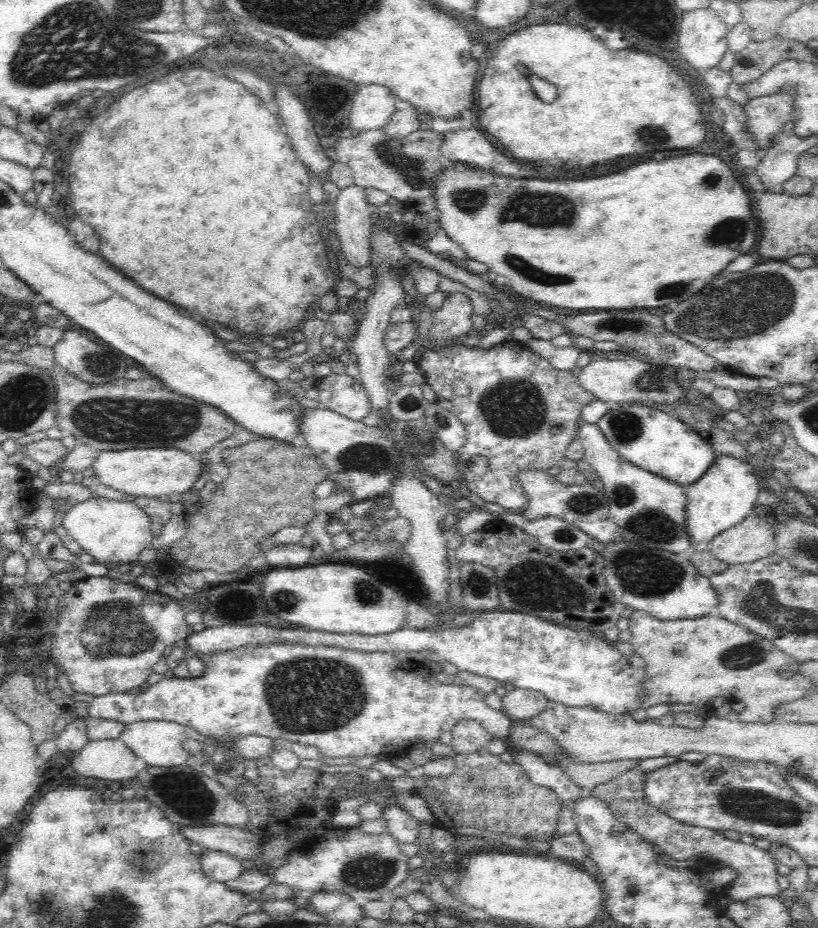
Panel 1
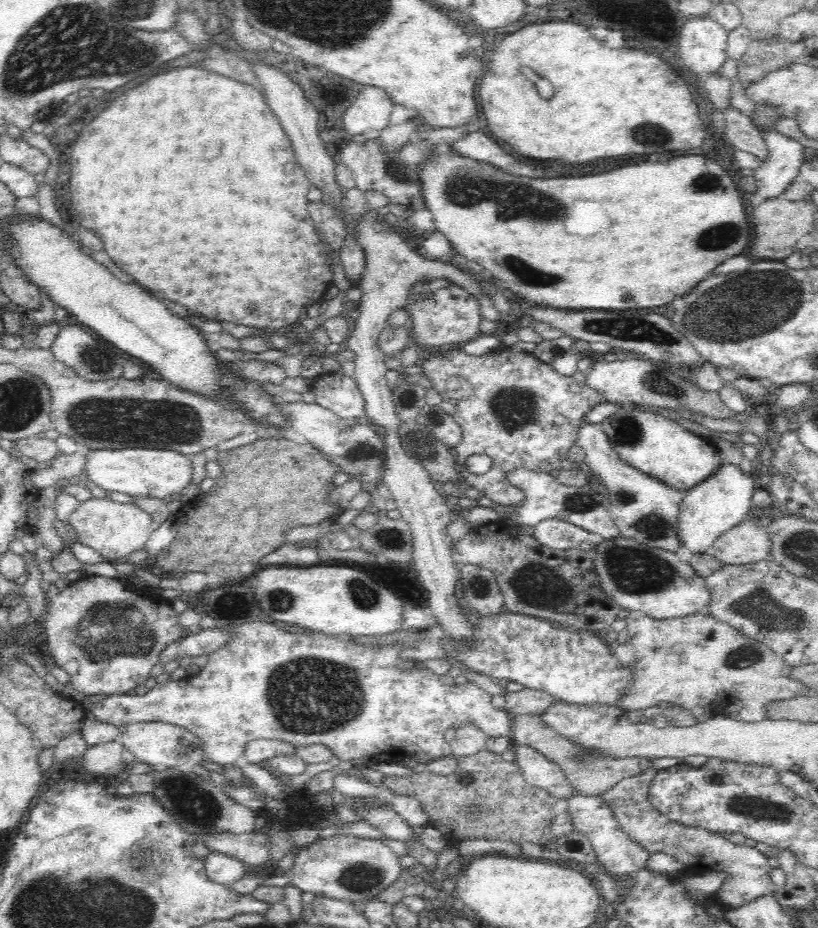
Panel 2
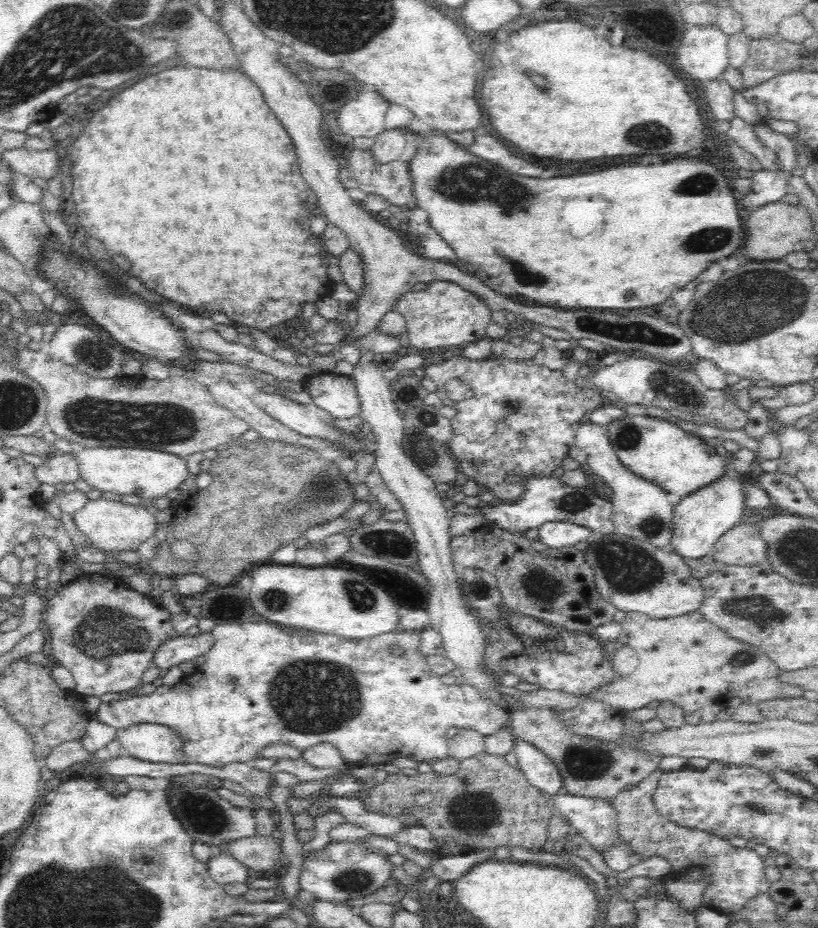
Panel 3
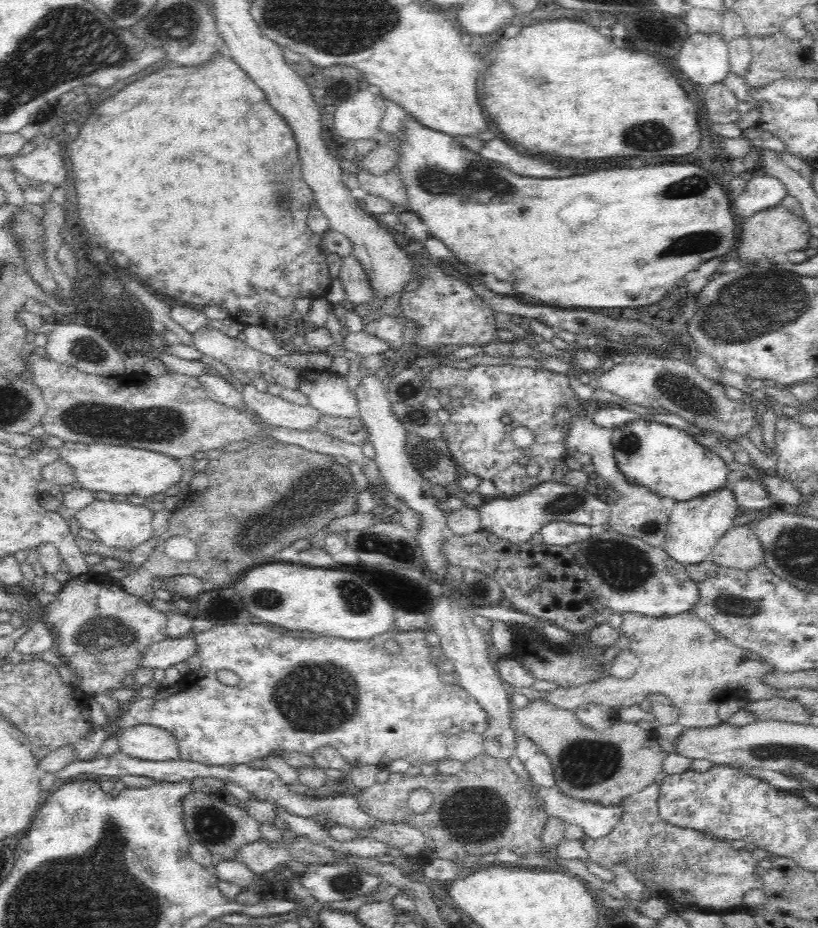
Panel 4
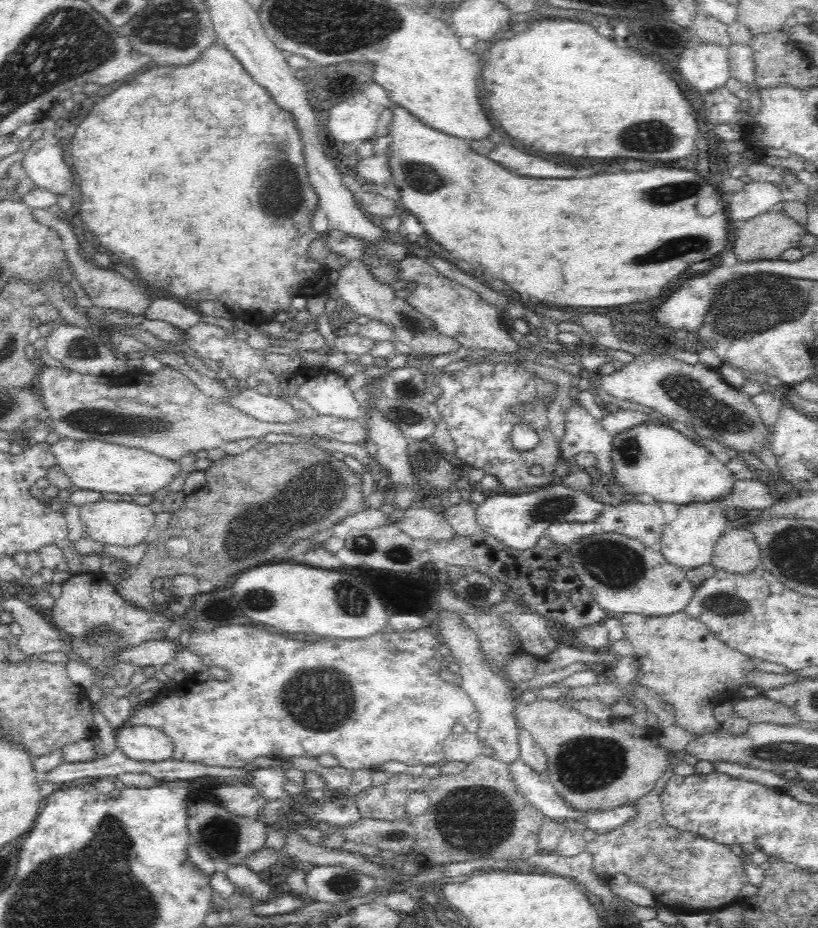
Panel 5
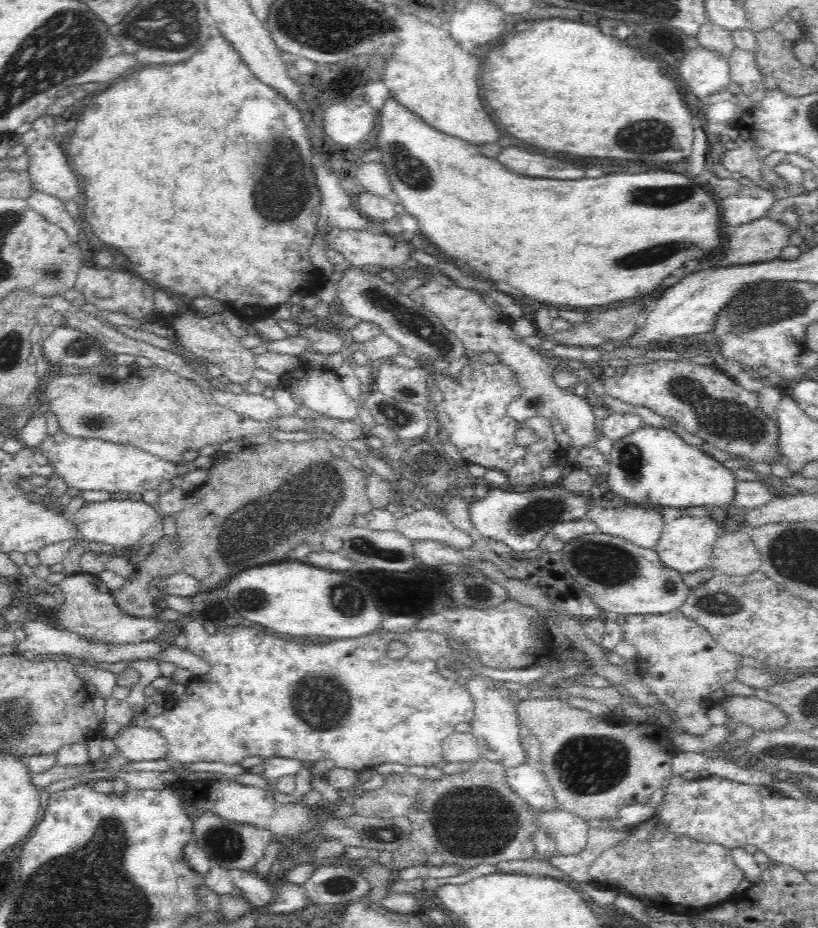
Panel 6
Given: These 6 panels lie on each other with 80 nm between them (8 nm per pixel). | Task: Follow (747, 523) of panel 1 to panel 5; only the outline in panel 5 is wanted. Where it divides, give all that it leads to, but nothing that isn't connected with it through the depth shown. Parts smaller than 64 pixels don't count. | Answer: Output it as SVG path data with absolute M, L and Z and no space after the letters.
M748 526L728 527L717 540L711 565L717 571L745 575L761 564L761 554Z

